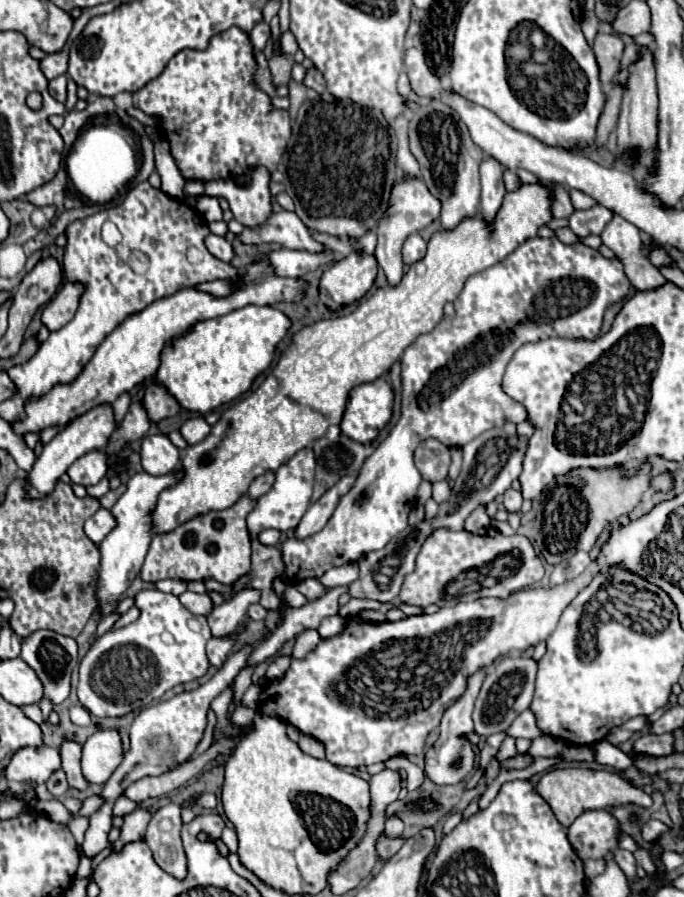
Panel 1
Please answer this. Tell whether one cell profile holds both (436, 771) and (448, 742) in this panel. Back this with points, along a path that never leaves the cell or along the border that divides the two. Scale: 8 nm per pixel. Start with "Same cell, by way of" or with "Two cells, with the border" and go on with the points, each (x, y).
Same cell, by way of (437, 770)

